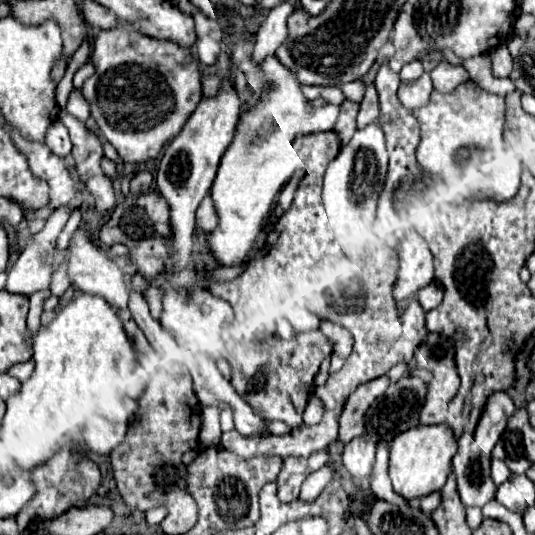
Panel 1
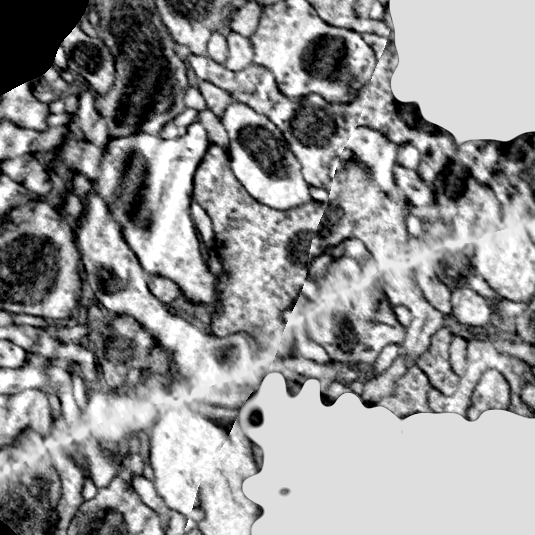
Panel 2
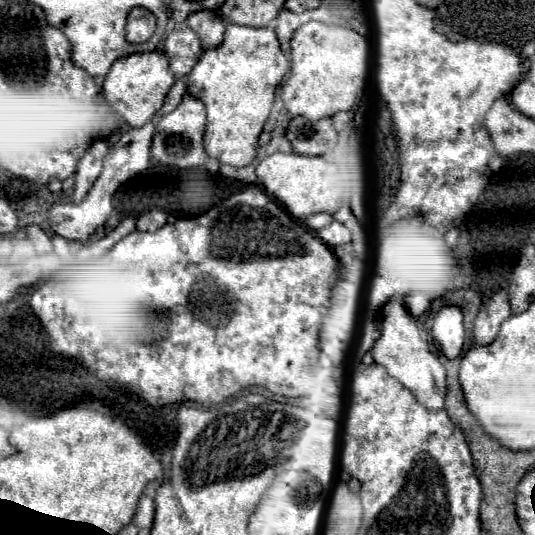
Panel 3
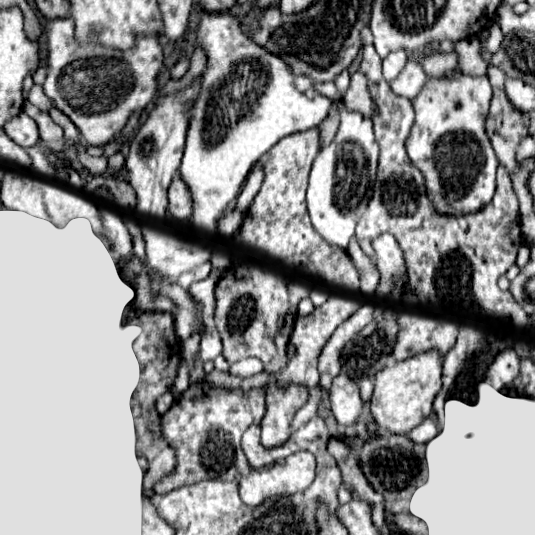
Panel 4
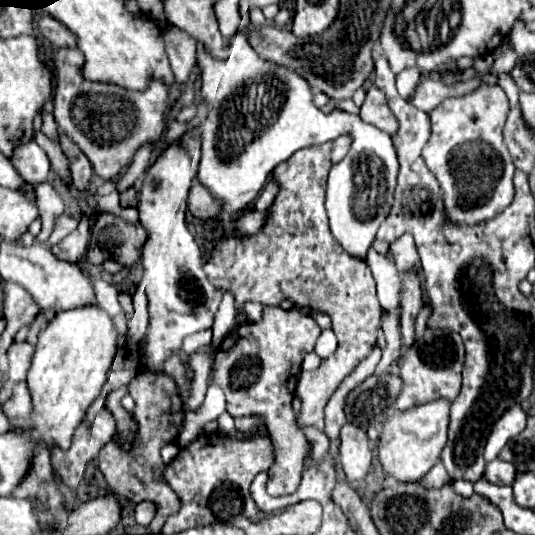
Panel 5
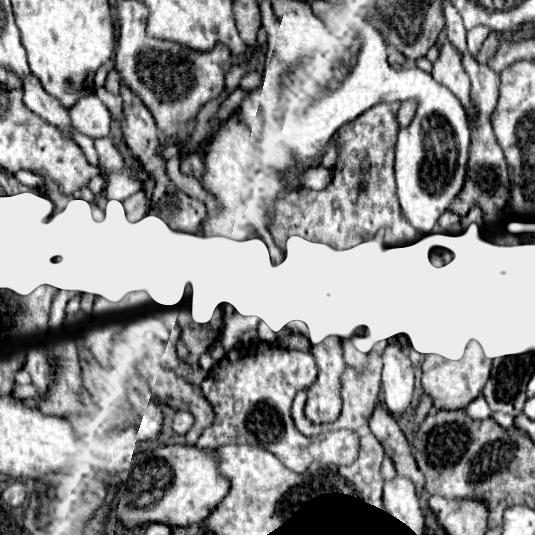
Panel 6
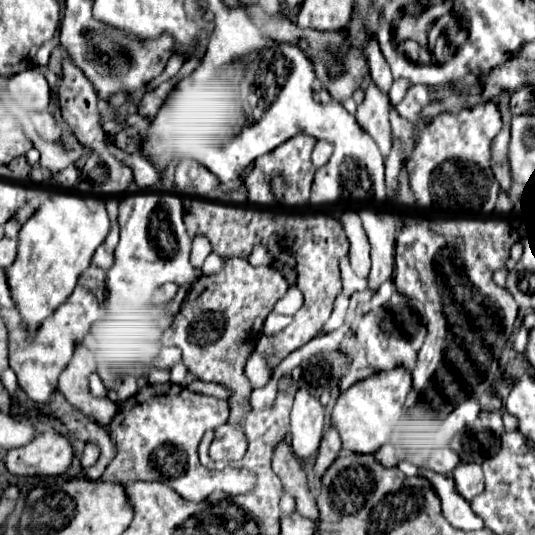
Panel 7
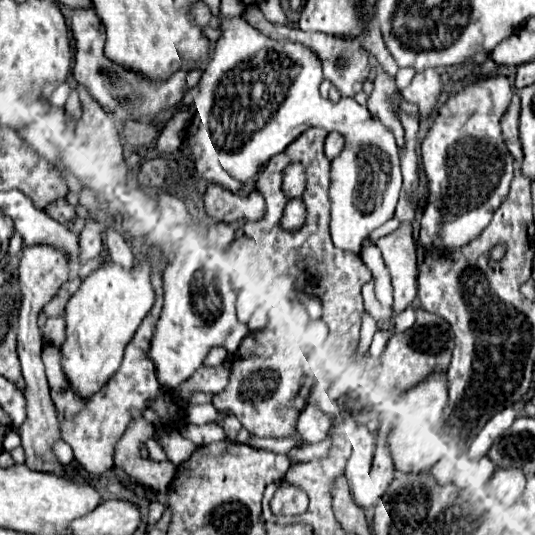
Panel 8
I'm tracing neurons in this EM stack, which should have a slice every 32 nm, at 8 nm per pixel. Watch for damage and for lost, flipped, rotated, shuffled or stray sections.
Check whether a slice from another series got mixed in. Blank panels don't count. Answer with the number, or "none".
3

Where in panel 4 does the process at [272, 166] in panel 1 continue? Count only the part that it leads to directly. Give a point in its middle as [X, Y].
[248, 101]

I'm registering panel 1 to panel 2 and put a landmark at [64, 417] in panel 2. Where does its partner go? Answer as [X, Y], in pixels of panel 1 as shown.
[48, 221]

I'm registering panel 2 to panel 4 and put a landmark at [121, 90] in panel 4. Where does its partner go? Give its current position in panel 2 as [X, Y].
[46, 258]

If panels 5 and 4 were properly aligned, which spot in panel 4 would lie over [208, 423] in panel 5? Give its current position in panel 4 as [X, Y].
[203, 367]

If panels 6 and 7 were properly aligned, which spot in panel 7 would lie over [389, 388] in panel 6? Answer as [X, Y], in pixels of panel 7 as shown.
[296, 430]

